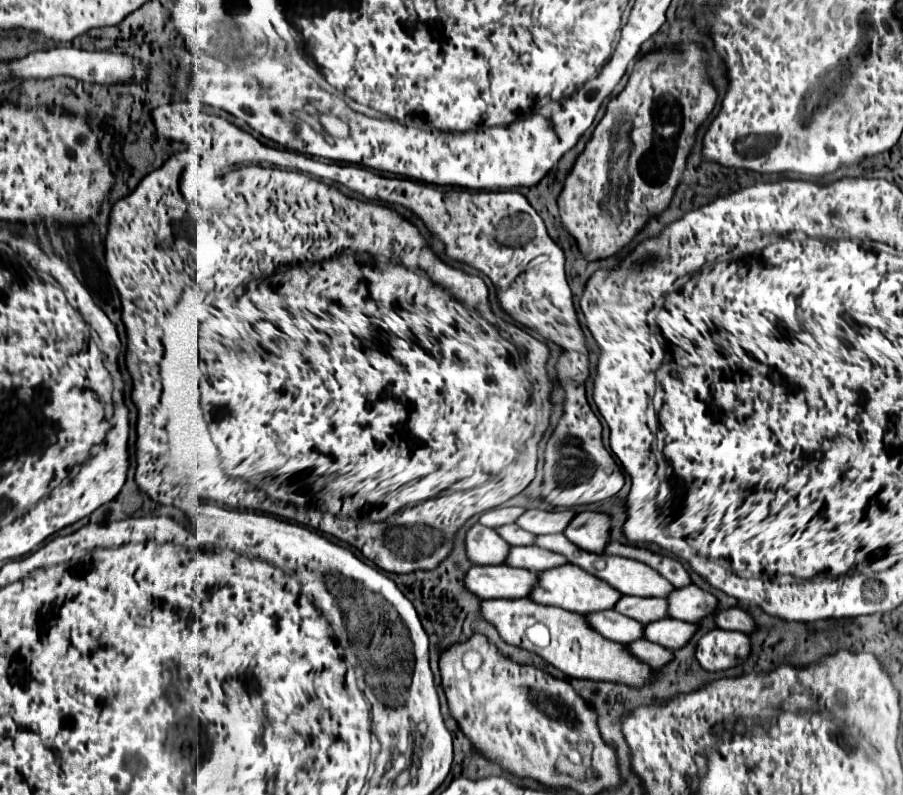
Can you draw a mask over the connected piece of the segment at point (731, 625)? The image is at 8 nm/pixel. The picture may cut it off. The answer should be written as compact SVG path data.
M728 607L722 611L714 613L714 623L720 629L728 629L728 631L744 631L750 633L754 629L754 621L752 617L740 609L740 607Z

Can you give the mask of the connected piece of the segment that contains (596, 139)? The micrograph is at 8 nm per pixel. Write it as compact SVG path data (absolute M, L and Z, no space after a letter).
M682 45L680 51L648 53L634 65L634 71L624 91L608 103L606 115L596 125L586 149L578 155L558 197L562 223L568 229L568 233L572 229L572 235L576 229L576 241L588 261L616 257L620 247L624 247L636 235L636 231L644 227L648 217L658 215L668 207L672 193L680 181L680 175L684 171L684 161L694 143L694 131L708 117L718 99L718 93L706 81L704 71L704 57L700 53L700 47L696 45Z

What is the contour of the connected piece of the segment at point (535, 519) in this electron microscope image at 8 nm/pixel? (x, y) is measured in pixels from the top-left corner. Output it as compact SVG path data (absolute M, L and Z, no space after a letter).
M528 509L524 511L518 519L516 525L534 533L534 535L544 535L544 533L562 533L564 525L574 517L572 511L544 511L544 509Z

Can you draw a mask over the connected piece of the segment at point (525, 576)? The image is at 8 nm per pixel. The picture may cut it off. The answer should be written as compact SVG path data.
M472 565L468 575L464 577L464 587L474 593L478 599L516 599L516 597L528 597L528 589L536 583L536 573L528 569L516 569L510 565Z

